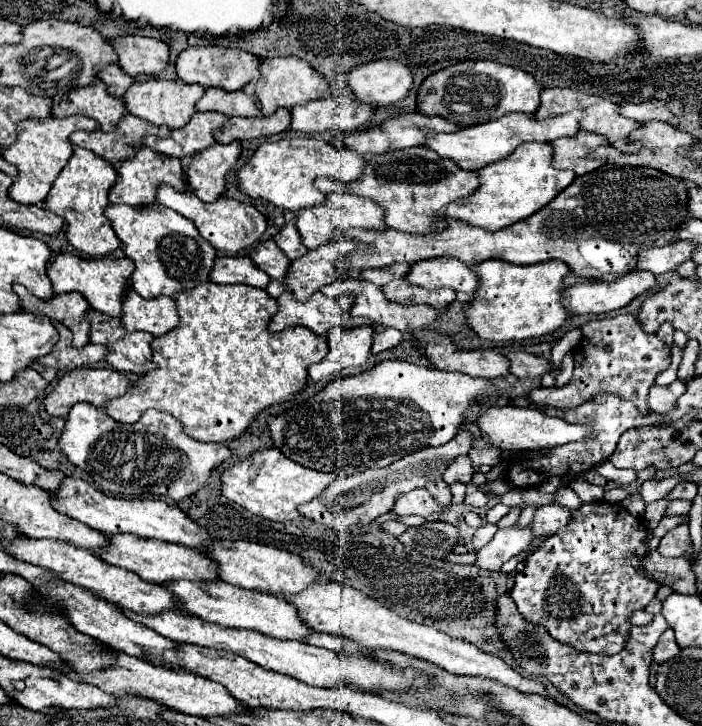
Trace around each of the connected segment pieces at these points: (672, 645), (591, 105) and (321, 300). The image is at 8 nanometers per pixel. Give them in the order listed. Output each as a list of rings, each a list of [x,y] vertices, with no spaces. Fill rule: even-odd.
[[[666,629],[666,631],[662,633],[662,637],[658,639],[656,647],[652,649],[652,659],[654,659],[656,663],[664,663],[664,661],[676,657],[678,651],[680,651],[680,647],[678,647],[678,643],[674,641],[674,631],[672,631],[672,629]]]
[[[586,95],[586,97],[580,99],[580,109],[586,113],[586,117],[581,121],[581,127],[583,130],[585,129],[588,132],[604,135],[610,145],[616,147],[616,149],[620,149],[620,151],[638,153],[638,141],[630,141],[630,133],[632,133],[634,129],[638,129],[640,123],[634,121],[634,119],[622,117],[622,113],[618,113],[620,105],[616,105],[616,103],[612,103],[612,101],[606,101],[606,99],[602,99],[602,97]]]
[[[284,291],[278,297],[278,313],[272,317],[268,329],[282,331],[292,325],[304,325],[316,335],[326,337],[326,333],[334,327],[356,327],[354,319],[348,315],[352,305],[354,297],[350,297],[350,293],[328,297],[318,291],[308,301],[298,301],[290,291]]]

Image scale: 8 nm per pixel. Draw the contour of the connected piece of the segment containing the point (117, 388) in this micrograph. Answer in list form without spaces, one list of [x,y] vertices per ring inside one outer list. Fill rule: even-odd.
[[[78,369],[78,371],[70,371],[66,375],[60,377],[58,385],[46,395],[44,399],[44,407],[52,417],[68,417],[72,405],[76,403],[92,403],[96,407],[106,407],[106,403],[110,403],[112,399],[120,397],[122,393],[128,391],[128,379],[124,373],[118,373],[114,369]]]

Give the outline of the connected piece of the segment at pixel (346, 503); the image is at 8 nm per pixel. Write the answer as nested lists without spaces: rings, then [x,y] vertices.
[[[462,429],[446,445],[420,449],[414,455],[406,455],[400,461],[396,461],[396,463],[392,463],[392,465],[388,465],[384,469],[368,469],[368,471],[356,473],[356,475],[350,475],[350,477],[338,477],[330,485],[330,489],[326,489],[322,493],[322,497],[304,503],[298,509],[300,509],[300,513],[304,517],[314,519],[316,523],[322,523],[326,527],[332,527],[338,533],[346,531],[354,523],[370,523],[370,521],[378,519],[380,515],[392,511],[398,493],[408,493],[410,489],[426,487],[426,483],[438,483],[438,481],[442,481],[442,475],[444,475],[446,467],[458,455],[468,455],[468,451],[472,449],[472,443],[474,443],[474,439],[472,439],[470,431]]]

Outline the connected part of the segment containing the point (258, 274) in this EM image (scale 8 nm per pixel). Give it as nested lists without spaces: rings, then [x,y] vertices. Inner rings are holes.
[[[218,257],[214,263],[214,269],[210,273],[210,281],[212,283],[244,283],[244,285],[252,285],[252,287],[260,287],[266,289],[266,285],[270,283],[270,277],[266,277],[266,273],[262,273],[262,269],[258,269],[254,265],[254,261],[250,261],[250,257]]]

